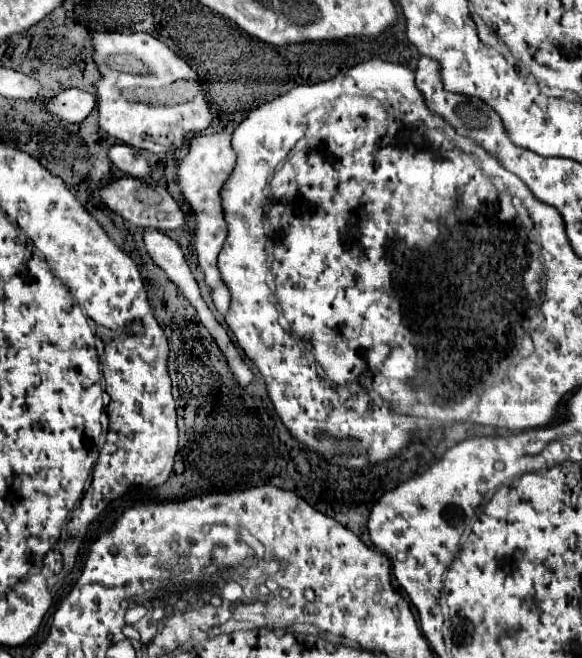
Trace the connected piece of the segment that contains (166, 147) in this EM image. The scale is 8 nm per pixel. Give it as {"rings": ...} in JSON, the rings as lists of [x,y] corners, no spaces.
{"rings":[[[94,32],[94,60],[102,72],[102,78],[96,82],[98,90],[98,108],[100,108],[100,126],[114,138],[154,154],[174,152],[190,138],[204,134],[212,124],[210,104],[202,90],[202,82],[192,66],[170,50],[164,42],[150,34],[120,34],[120,32]]]}

